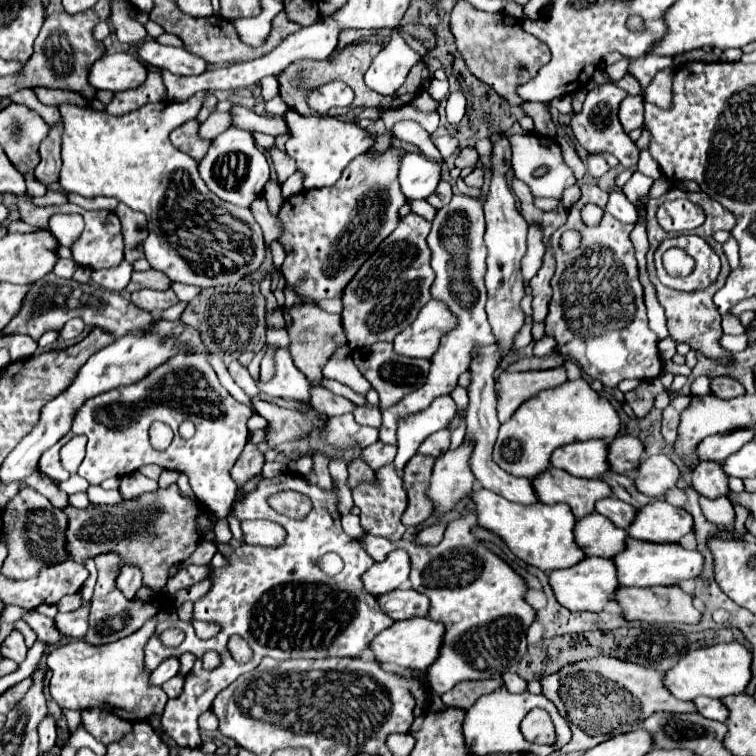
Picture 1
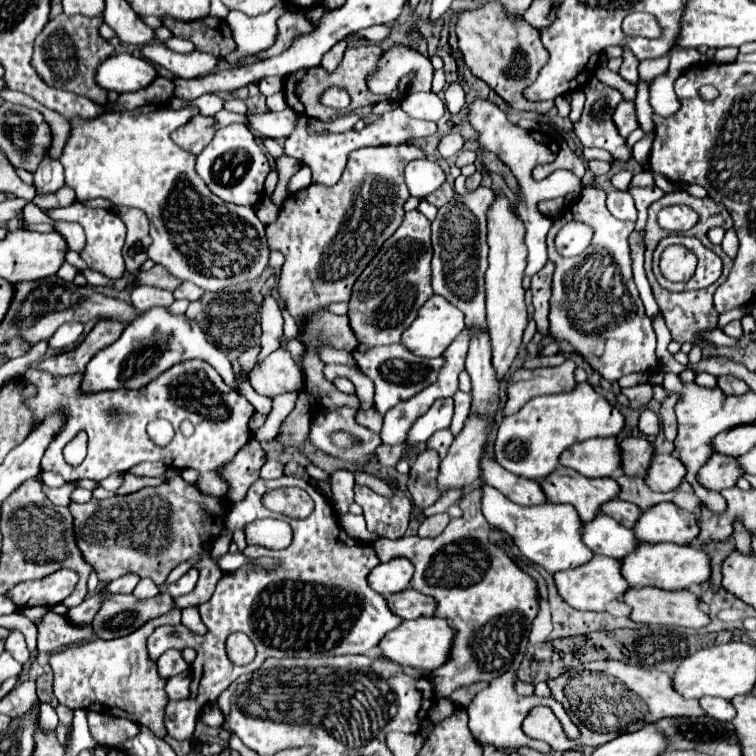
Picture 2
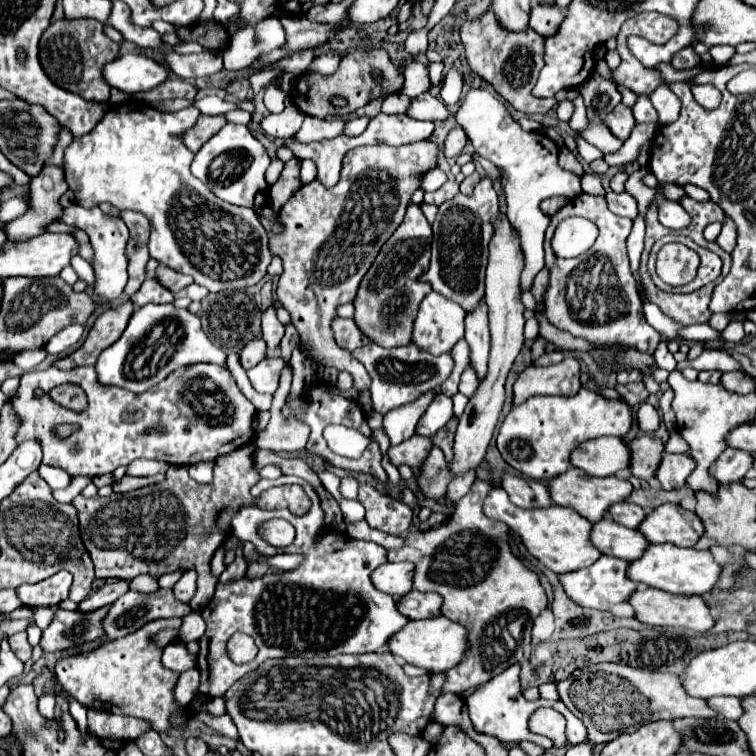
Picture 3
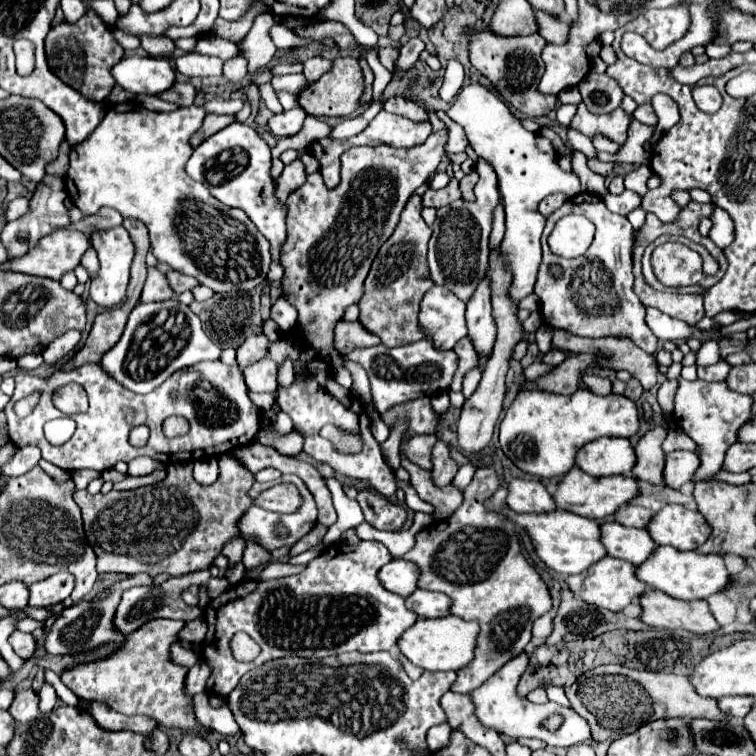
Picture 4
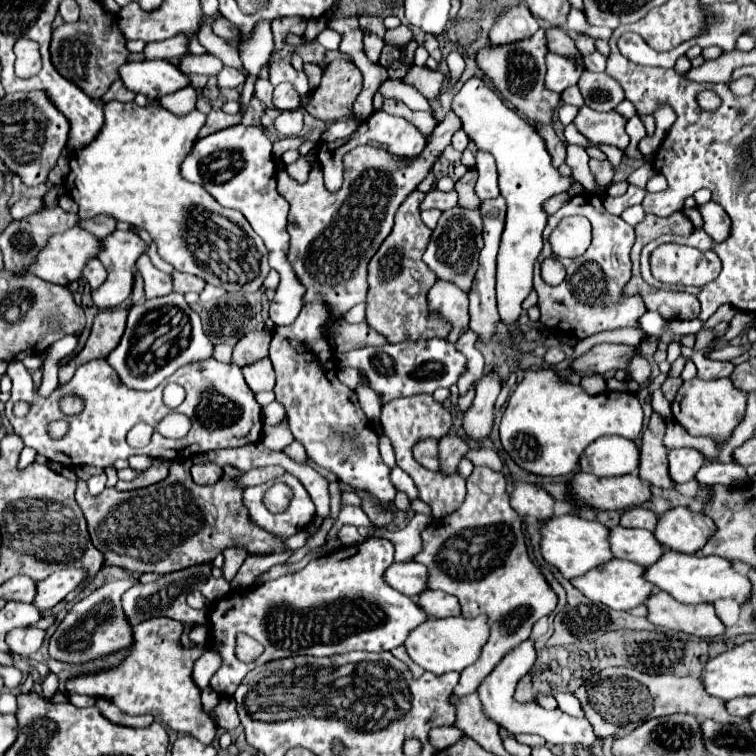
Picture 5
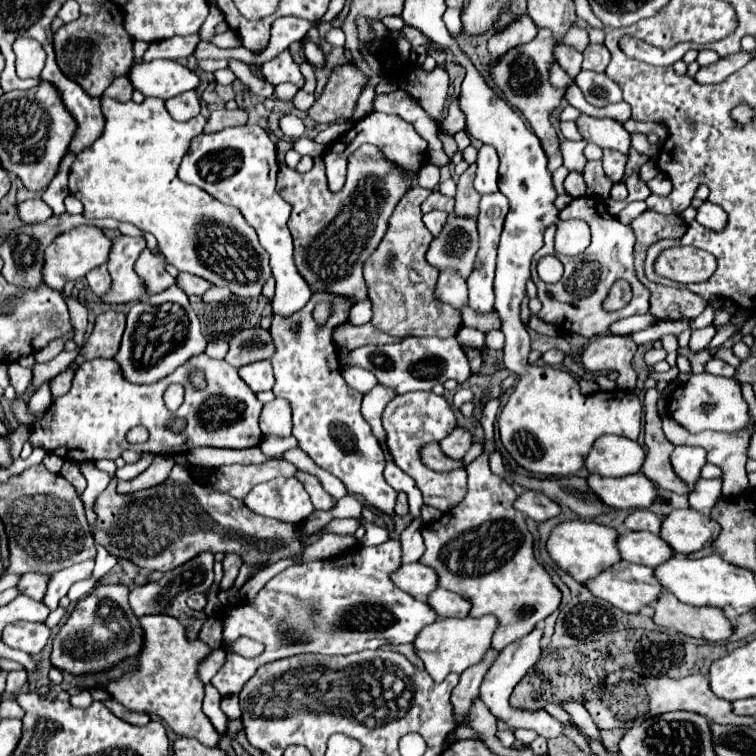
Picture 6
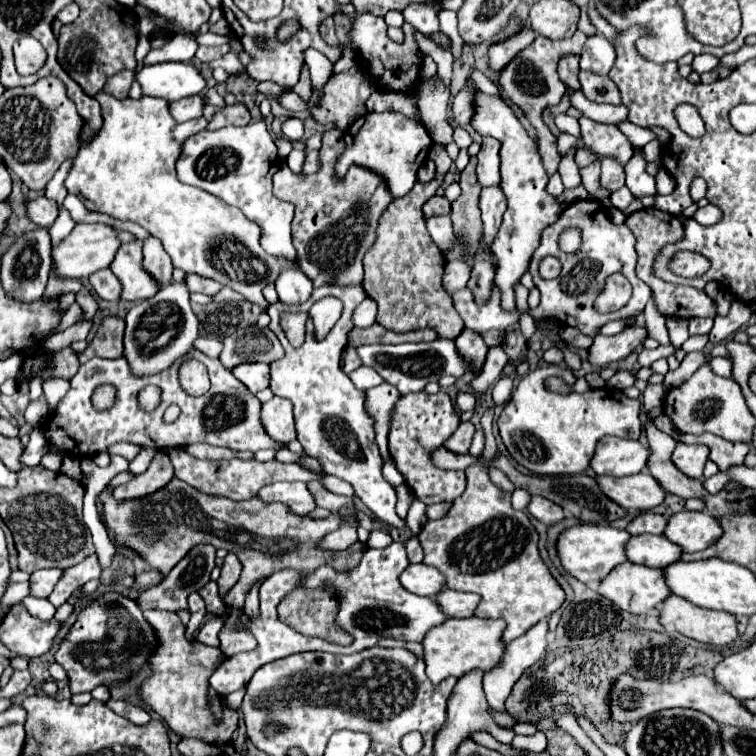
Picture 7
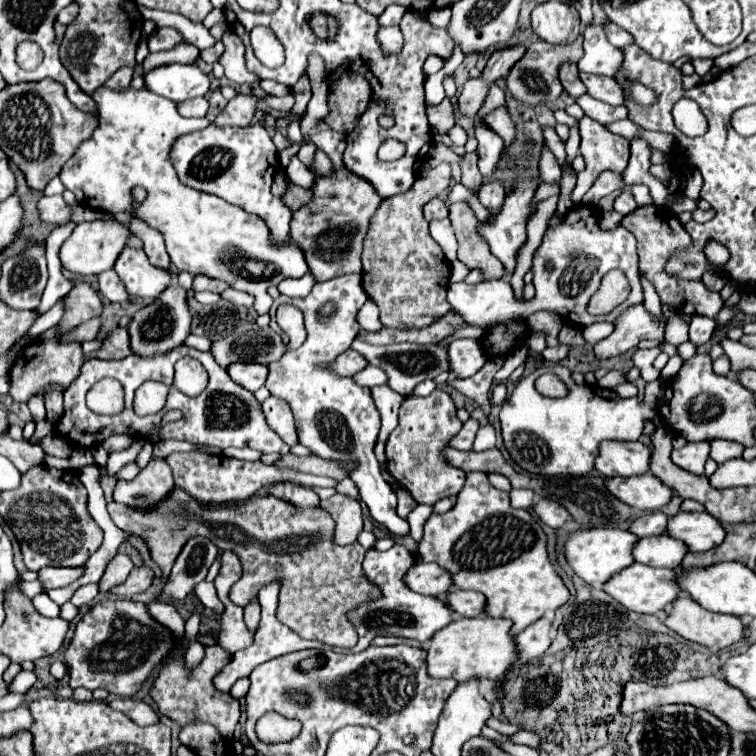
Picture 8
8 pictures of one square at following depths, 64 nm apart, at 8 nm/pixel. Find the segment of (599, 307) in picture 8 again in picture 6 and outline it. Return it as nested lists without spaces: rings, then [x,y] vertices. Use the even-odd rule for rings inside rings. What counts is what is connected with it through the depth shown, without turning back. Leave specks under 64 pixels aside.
[[[620,280],[620,282],[616,282],[616,284],[612,286],[612,290],[610,290],[610,294],[608,294],[606,302],[604,302],[604,308],[606,308],[606,310],[624,308],[624,306],[630,302],[630,298],[632,298],[632,288],[630,288],[630,284],[624,282],[624,280]]]

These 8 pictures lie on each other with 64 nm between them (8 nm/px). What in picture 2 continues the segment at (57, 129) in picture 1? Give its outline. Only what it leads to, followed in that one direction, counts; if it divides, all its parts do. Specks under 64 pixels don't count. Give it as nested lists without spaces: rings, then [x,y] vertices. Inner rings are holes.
[[[46,146],[44,160],[40,162],[38,170],[34,172],[34,188],[38,194],[44,192],[56,192],[64,186],[64,170],[60,160],[50,156],[50,146]]]

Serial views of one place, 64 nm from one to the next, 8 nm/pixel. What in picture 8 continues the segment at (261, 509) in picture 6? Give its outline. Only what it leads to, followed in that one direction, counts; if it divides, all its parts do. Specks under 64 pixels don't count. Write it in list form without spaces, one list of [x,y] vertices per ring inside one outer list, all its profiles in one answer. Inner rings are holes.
[[[274,484],[270,490],[268,490],[268,496],[274,496],[274,498],[280,498],[284,502],[290,502],[292,506],[296,508],[318,508],[318,494],[312,492],[310,488],[304,488],[300,484]]]

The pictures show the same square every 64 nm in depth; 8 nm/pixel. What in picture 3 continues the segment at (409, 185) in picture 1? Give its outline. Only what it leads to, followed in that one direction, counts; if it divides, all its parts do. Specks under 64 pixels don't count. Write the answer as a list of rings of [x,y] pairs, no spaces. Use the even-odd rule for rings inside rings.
[[[434,166],[434,168],[430,168],[428,172],[424,172],[424,174],[420,176],[420,190],[424,190],[424,192],[434,192],[434,190],[438,190],[444,182],[446,182],[446,174],[444,174],[438,166]]]

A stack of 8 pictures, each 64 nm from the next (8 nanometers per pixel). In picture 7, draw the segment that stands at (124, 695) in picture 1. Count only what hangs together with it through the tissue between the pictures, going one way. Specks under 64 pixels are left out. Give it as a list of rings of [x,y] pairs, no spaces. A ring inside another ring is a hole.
[[[148,610],[146,620],[156,632],[158,646],[148,658],[152,676],[142,682],[142,686],[138,688],[138,696],[146,706],[150,706],[152,712],[166,720],[166,724],[178,736],[192,736],[206,744],[226,744],[238,726],[238,712],[226,708],[222,698],[224,718],[220,724],[214,724],[214,718],[208,710],[208,678],[222,662],[222,650],[204,646],[200,642],[190,642],[184,636],[184,624],[172,612]]]

